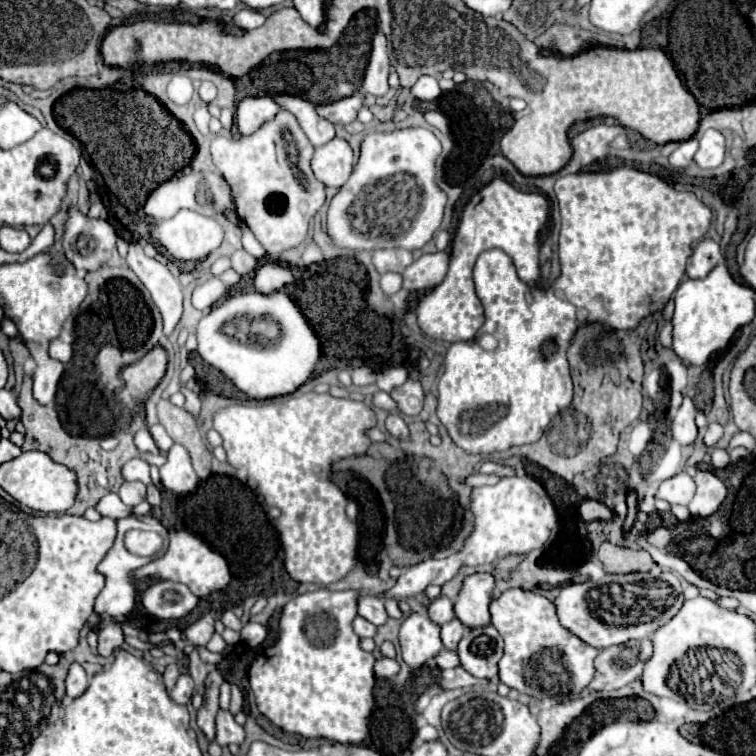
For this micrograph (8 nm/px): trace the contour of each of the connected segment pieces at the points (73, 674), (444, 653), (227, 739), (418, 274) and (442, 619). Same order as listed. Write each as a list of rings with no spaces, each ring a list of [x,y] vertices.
[[[73,662],[71,668],[69,668],[69,676],[67,676],[67,696],[69,698],[75,698],[75,696],[81,696],[85,690],[87,690],[87,684],[89,684],[89,676],[85,674],[83,666]]]
[[[441,650],[437,656],[435,656],[435,662],[439,668],[455,668],[459,666],[459,658],[455,652],[451,650]]]
[[[219,710],[217,714],[217,738],[215,742],[219,746],[227,744],[241,744],[245,740],[245,730],[233,720],[233,714],[229,710]]]
[[[445,252],[437,254],[423,254],[403,272],[403,288],[409,292],[417,290],[431,290],[435,288],[443,276],[447,274],[449,256]]]
[[[439,596],[435,600],[431,600],[429,604],[429,616],[431,620],[435,620],[439,626],[443,626],[447,620],[455,618],[453,612],[453,600],[449,596]]]

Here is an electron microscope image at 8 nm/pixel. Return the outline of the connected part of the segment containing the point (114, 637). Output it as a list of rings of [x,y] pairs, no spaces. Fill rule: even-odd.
[[[109,622],[99,630],[99,656],[111,656],[123,644],[123,630],[119,622]]]

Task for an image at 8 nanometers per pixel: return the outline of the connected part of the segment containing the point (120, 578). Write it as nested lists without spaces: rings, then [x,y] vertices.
[[[127,516],[127,518],[117,520],[117,538],[115,538],[113,546],[109,548],[109,552],[105,554],[105,558],[97,566],[97,572],[103,574],[103,578],[105,578],[105,588],[97,596],[95,612],[99,616],[103,616],[103,618],[121,620],[121,618],[125,618],[135,608],[137,588],[135,588],[135,576],[133,574],[139,568],[143,568],[143,564],[131,564],[131,552],[127,552],[127,548],[123,548],[123,532],[127,532],[127,528],[135,528],[135,524],[139,524],[139,520],[135,516]]]

